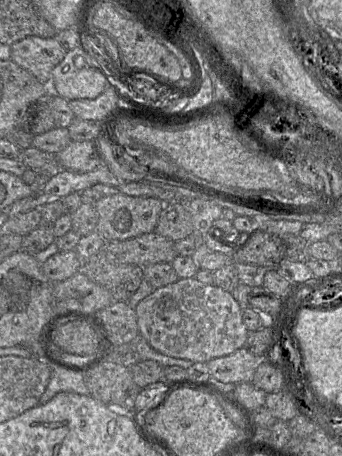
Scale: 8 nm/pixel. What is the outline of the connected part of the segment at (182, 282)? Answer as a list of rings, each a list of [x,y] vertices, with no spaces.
[[[180,278],[176,282],[155,289],[135,308],[139,334],[157,352],[173,358],[204,362],[227,356],[245,346],[249,331],[242,318],[242,308],[230,292],[215,285],[205,285],[193,278]]]

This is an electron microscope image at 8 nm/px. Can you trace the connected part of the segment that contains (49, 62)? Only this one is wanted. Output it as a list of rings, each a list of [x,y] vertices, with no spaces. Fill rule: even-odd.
[[[28,36],[11,45],[10,59],[50,88],[52,70],[66,52],[55,38]]]

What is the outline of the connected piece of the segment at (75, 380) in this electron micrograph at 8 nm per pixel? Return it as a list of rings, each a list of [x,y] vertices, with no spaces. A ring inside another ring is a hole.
[[[42,360],[51,371],[49,383],[42,394],[39,404],[45,404],[59,392],[75,392],[89,395],[89,389],[84,381],[84,373],[71,371],[59,365]]]

